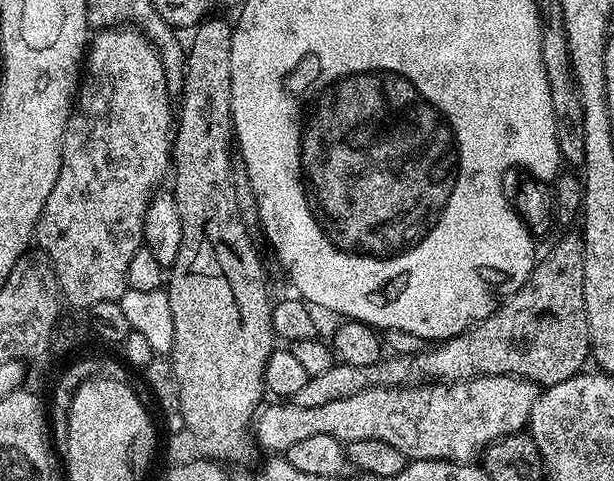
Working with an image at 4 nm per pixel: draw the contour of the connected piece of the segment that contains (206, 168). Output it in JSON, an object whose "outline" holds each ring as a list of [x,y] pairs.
{"outline":[[[208,16],[203,19],[198,26],[191,31],[192,43],[187,43],[186,46],[186,61],[184,63],[184,84],[182,89],[178,94],[178,113],[174,118],[174,137],[172,139],[172,156],[170,159],[171,165],[174,167],[174,173],[171,175],[172,178],[172,187],[170,187],[170,193],[172,199],[178,204],[178,216],[182,219],[182,248],[178,248],[178,260],[174,260],[174,264],[170,267],[170,273],[166,278],[166,291],[169,298],[170,311],[174,320],[174,342],[173,348],[170,353],[170,361],[173,366],[174,376],[177,380],[178,386],[178,396],[181,397],[181,410],[182,410],[182,420],[184,421],[184,429],[188,434],[192,433],[192,438],[196,441],[196,446],[201,455],[205,458],[213,459],[221,464],[229,464],[228,462],[248,462],[252,457],[255,456],[256,450],[258,451],[258,443],[254,437],[254,419],[257,416],[258,411],[261,409],[262,403],[264,401],[264,396],[266,397],[266,389],[264,383],[264,373],[266,372],[266,366],[268,358],[271,357],[272,351],[274,349],[274,333],[272,329],[272,310],[273,310],[273,299],[268,299],[268,278],[264,275],[264,268],[260,264],[260,258],[256,255],[256,248],[252,244],[251,238],[248,236],[250,234],[250,228],[245,225],[242,220],[242,216],[238,212],[238,204],[236,203],[236,197],[234,196],[234,188],[232,187],[232,164],[234,161],[234,131],[232,128],[232,97],[230,96],[230,40],[232,39],[232,26],[230,25],[229,19],[228,22],[224,18],[212,18],[213,16]]]}

